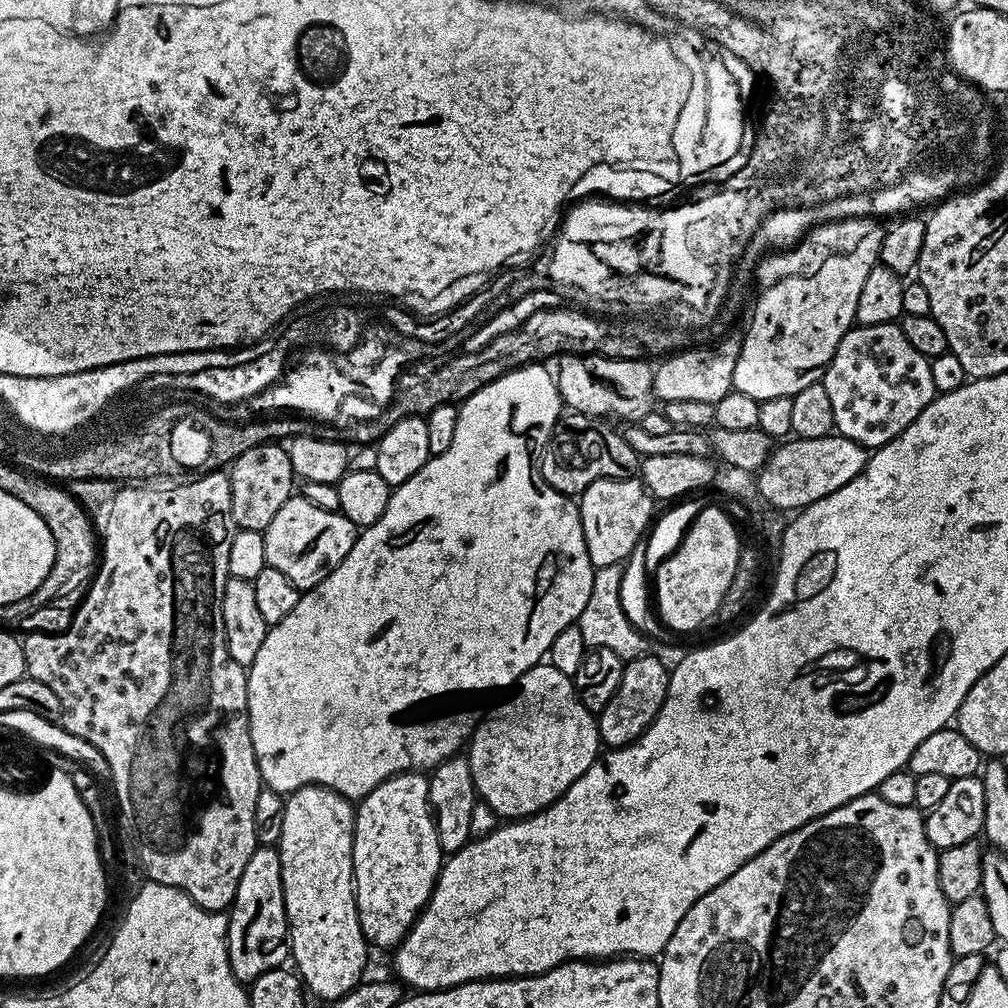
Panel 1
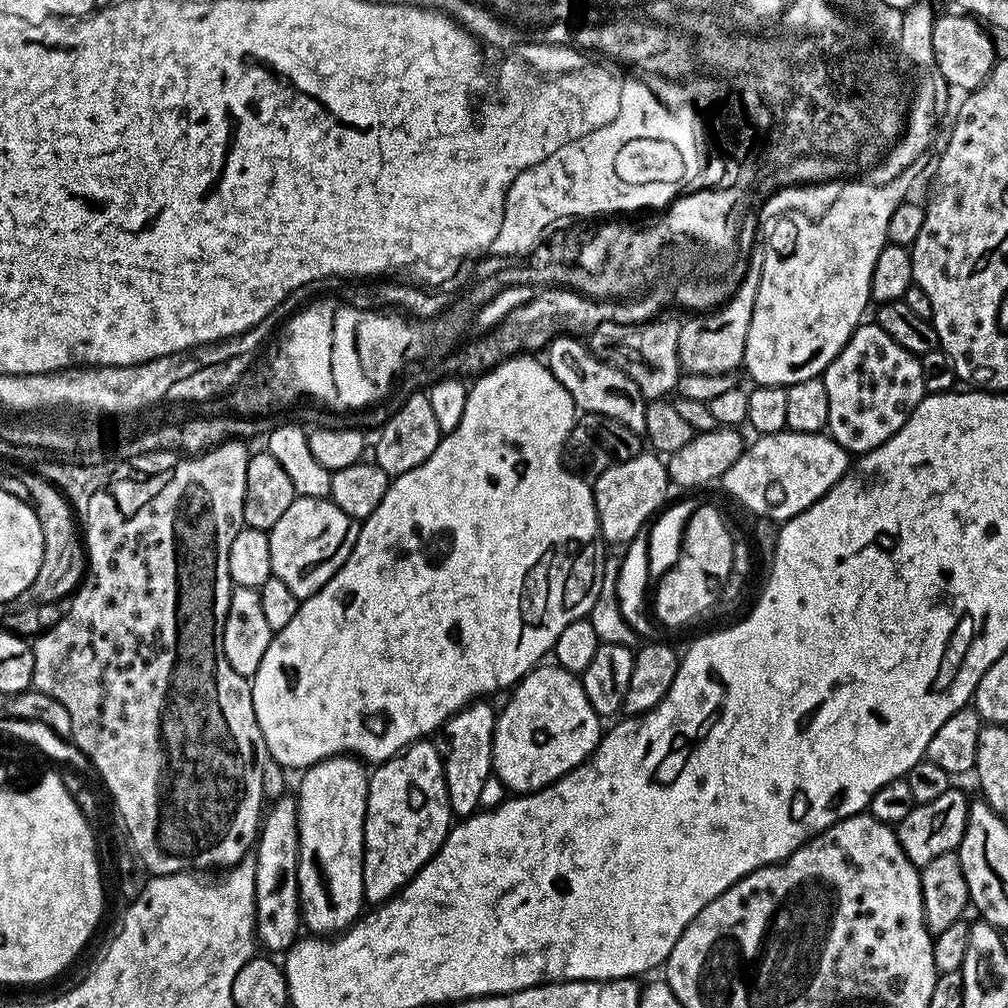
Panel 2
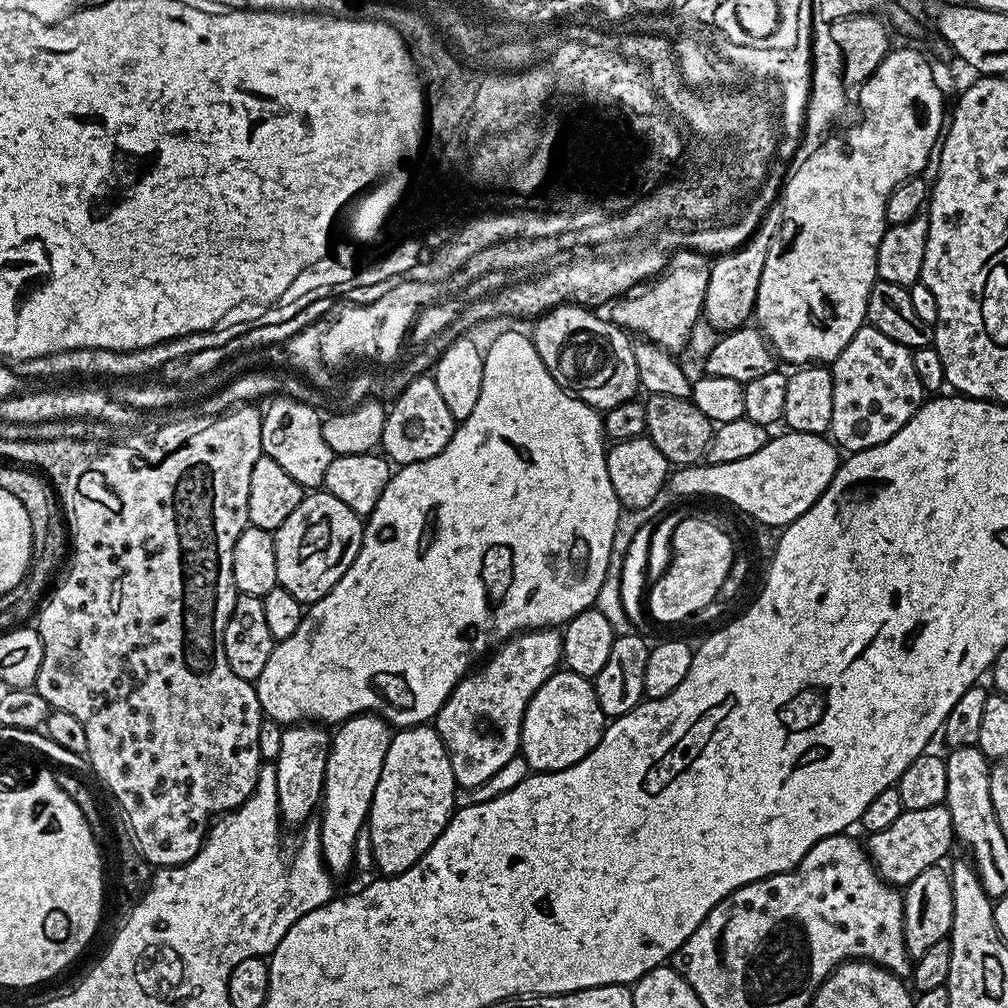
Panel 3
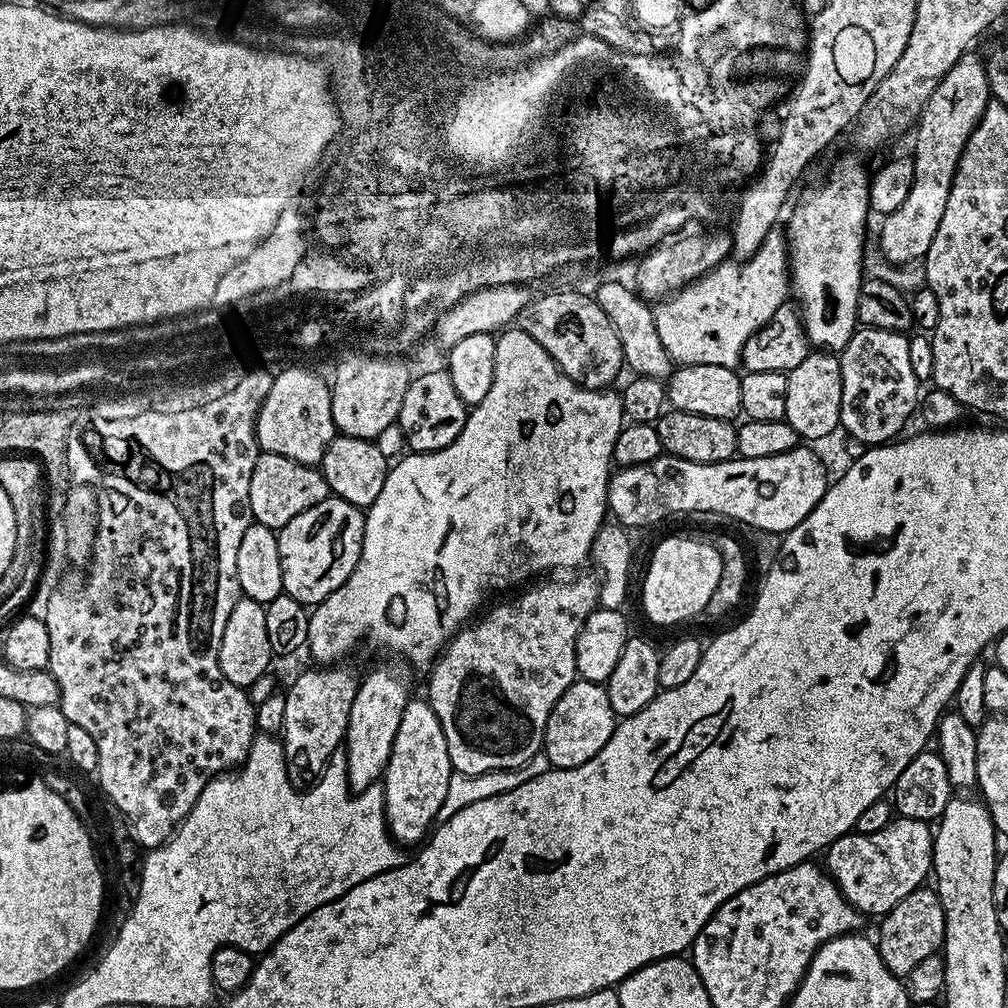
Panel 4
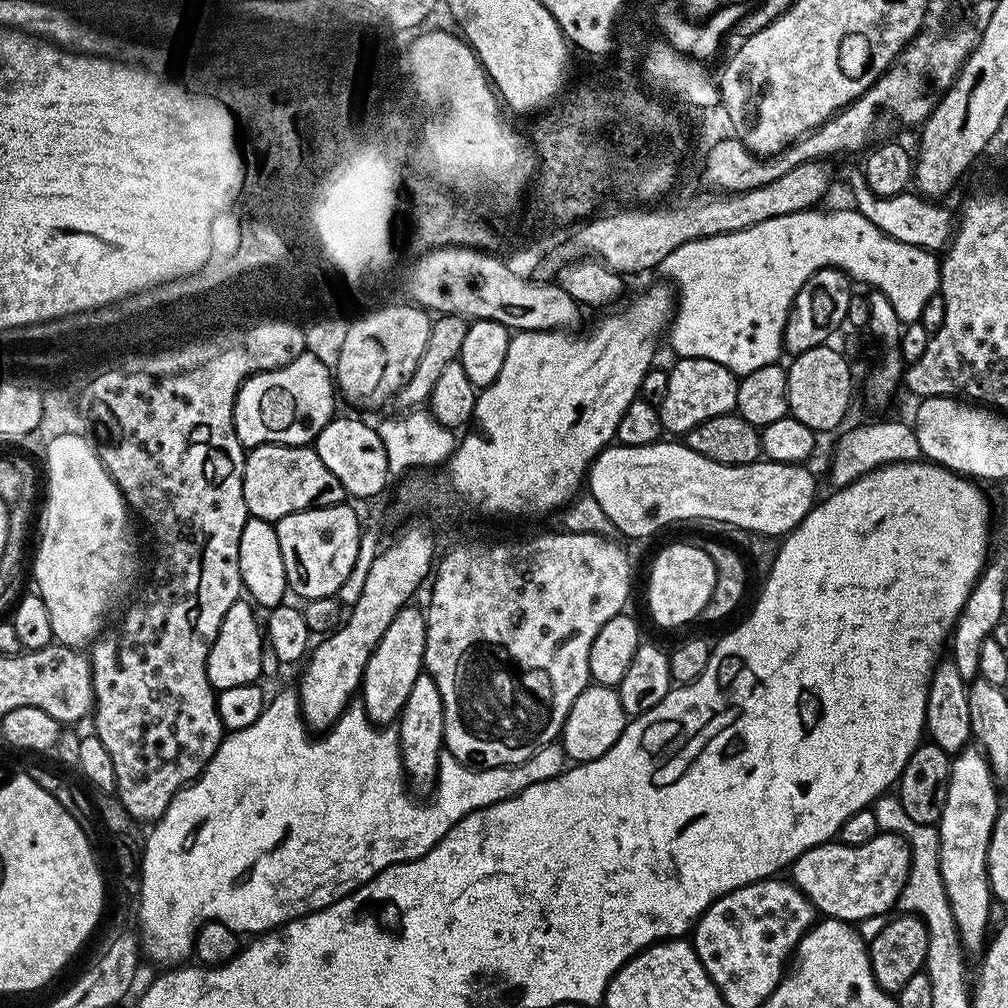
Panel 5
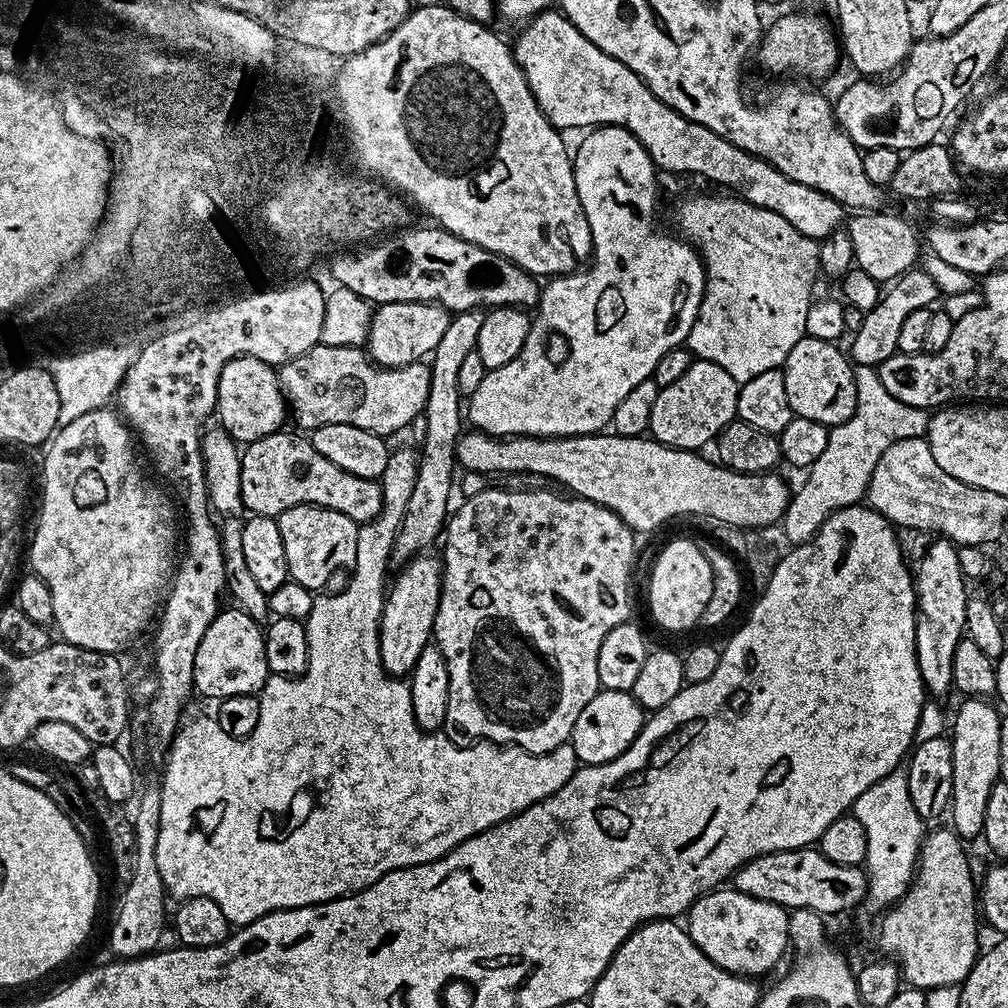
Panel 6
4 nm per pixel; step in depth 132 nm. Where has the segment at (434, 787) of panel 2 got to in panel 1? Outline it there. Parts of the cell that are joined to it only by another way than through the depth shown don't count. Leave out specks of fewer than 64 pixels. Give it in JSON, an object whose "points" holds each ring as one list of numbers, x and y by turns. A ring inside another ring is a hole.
{"points":[[403,772,390,779,382,781,370,794,366,794,364,799,355,805,356,825,354,826,354,850,352,851,352,885,356,887,356,909,358,910,358,922,362,926,362,934,365,940,373,949,389,948,395,949,404,941,404,935,412,928,412,923,416,917,423,912,429,900,432,898,432,891,436,885,436,880,440,877,442,867,442,853,436,827,432,821,432,807,428,805,428,776,419,772]]}

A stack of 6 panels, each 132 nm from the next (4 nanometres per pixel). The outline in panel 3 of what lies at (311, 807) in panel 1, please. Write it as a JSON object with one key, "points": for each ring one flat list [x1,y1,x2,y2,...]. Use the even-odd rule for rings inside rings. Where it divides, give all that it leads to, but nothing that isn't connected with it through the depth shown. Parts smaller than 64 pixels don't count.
{"points":[[375,714,351,716,331,733,324,799,318,812,320,850,324,854,324,865,329,873,337,874,353,867,356,840,368,823,374,789,378,787,378,778,382,778,382,762,386,762,386,750,393,735,388,721]]}

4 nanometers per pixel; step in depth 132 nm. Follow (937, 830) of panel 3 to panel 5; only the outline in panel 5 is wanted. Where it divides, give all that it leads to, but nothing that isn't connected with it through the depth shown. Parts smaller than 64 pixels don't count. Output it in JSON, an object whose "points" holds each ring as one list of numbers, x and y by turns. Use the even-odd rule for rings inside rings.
{"points":[[882,831,870,838,870,842,862,842,862,846,819,844,803,852,790,865,791,872,791,883,821,917,859,922,884,916,897,907,902,886,906,886,910,874,910,846,897,832]]}

